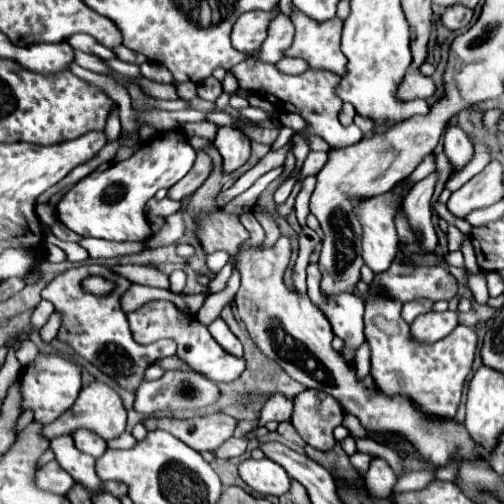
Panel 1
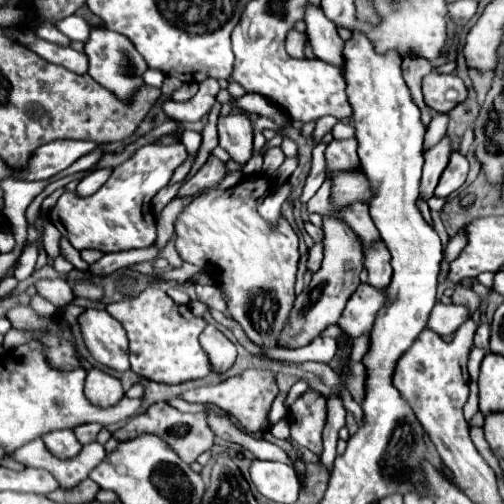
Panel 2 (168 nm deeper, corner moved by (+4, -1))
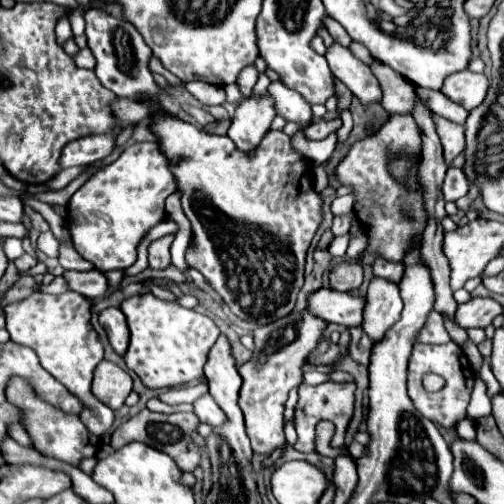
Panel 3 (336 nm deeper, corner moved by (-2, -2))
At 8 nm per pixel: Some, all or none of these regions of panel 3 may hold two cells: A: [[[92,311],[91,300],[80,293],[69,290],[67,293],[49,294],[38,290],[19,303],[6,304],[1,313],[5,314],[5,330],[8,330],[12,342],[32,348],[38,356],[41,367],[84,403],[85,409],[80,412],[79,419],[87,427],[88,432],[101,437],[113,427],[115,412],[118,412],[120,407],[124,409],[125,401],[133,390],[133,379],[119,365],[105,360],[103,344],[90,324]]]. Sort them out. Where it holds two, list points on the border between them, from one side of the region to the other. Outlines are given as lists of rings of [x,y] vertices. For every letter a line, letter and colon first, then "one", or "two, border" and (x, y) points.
A: two, border (104, 360), (92, 371), (90, 389), (97, 398), (115, 411)

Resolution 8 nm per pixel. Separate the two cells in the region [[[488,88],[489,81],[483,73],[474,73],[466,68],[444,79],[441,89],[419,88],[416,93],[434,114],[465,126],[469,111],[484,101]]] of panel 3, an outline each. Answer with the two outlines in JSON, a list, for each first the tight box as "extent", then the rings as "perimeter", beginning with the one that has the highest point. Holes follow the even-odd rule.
[{"extent":[440,68,489,111],"perimeter":[[[468,68],[452,73],[444,79],[440,93],[454,103],[472,111],[484,101],[489,88],[488,78],[483,73],[474,73]]]},{"extent":[416,88,469,126],"perimeter":[[[419,88],[416,93],[420,94],[420,97],[434,114],[457,125],[465,126],[469,111],[466,111],[466,109],[459,104],[454,103],[451,99],[447,99],[446,96],[440,93],[440,90]]]}]

